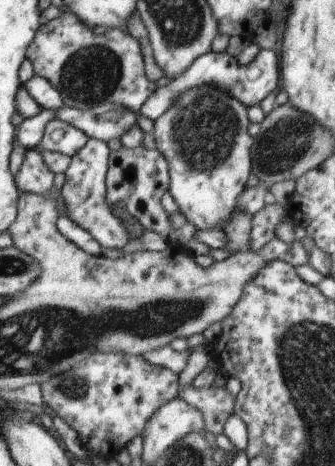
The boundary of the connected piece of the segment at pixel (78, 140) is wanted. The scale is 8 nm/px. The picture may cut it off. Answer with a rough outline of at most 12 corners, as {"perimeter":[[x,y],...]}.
{"perimeter":[[53,119],[32,150],[71,157],[87,143],[77,126]]}

